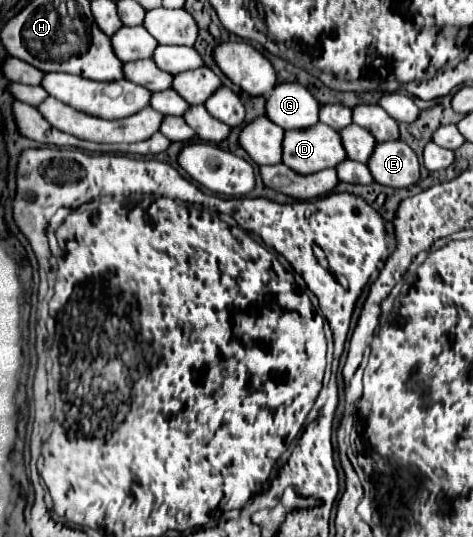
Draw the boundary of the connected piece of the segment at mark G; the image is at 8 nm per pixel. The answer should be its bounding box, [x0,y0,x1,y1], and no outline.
[265,83,319,129]

